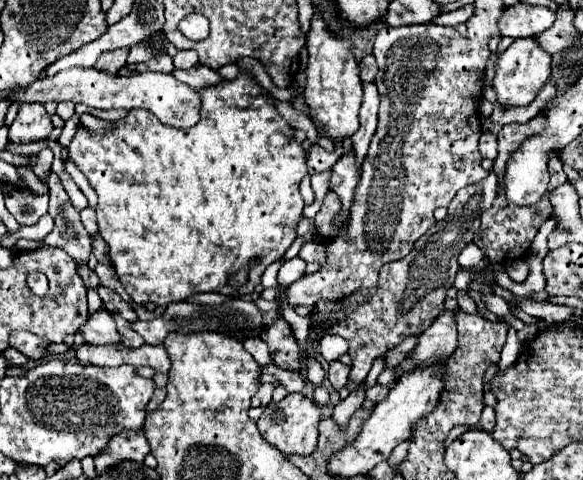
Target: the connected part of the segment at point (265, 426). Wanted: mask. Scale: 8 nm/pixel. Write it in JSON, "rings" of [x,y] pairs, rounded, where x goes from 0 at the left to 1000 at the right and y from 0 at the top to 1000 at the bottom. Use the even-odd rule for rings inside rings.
{"rings":[[[516,819],[492,823],[485,835],[461,840],[458,852],[451,852],[451,865],[441,877],[441,890],[455,919],[468,931],[475,931],[485,948],[530,948],[544,931],[544,885],[551,877],[547,848],[527,831]]]}

